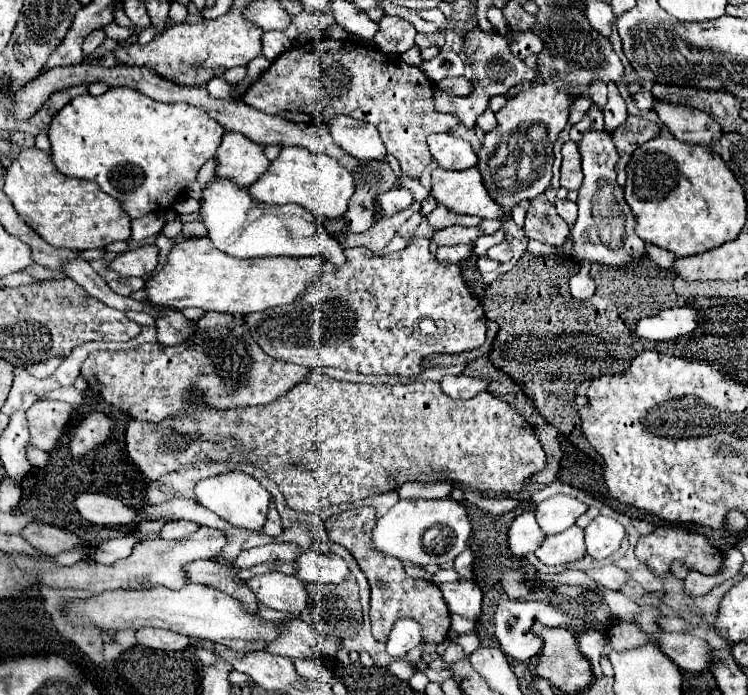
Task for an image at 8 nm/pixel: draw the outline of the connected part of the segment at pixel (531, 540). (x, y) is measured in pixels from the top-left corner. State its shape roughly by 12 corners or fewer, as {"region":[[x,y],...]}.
{"region":[[522,513],[508,529],[512,555],[540,547],[544,533],[534,513]]}

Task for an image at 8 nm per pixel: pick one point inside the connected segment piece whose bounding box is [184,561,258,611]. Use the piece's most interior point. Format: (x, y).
(209, 573)

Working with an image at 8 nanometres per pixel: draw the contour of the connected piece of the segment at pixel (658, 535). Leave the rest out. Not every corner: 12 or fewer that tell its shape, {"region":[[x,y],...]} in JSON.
{"region":[[660,525],[636,557],[658,577],[680,561],[715,574],[724,555],[701,534]]}

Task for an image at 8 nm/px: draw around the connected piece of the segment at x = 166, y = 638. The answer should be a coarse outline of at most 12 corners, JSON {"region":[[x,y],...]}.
{"region":[[144,627],[136,631],[140,645],[162,651],[188,647],[190,637]]}

